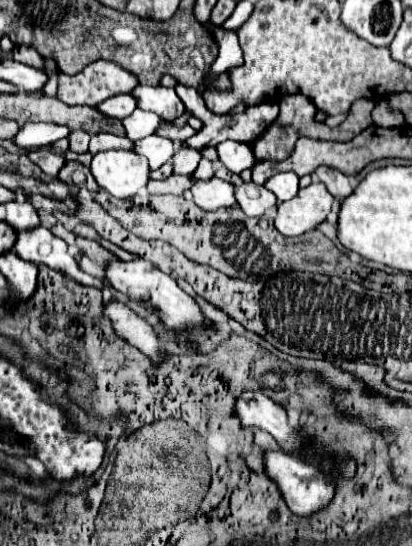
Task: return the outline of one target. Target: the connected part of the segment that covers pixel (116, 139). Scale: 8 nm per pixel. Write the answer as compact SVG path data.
M93 134L89 152L97 154L101 150L111 150L111 148L121 148L121 150L133 150L133 142L123 136L113 136L113 134Z

